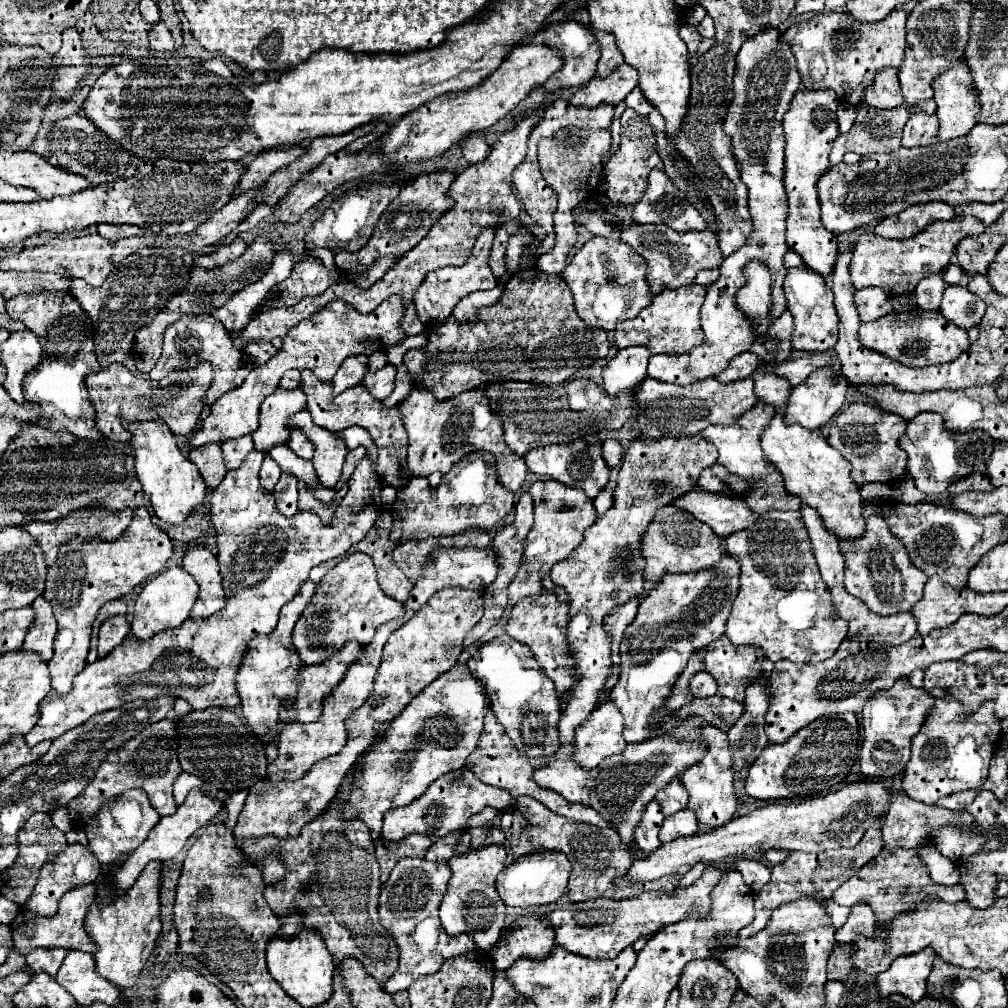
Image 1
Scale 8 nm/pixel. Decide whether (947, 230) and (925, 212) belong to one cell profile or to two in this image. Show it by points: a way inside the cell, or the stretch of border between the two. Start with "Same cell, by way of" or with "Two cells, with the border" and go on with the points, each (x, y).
Two cells, with the border (896, 239), (904, 240), (918, 236), (918, 233), (923, 233), (924, 229), (928, 228), (928, 225), (939, 220), (950, 220), (955, 215)

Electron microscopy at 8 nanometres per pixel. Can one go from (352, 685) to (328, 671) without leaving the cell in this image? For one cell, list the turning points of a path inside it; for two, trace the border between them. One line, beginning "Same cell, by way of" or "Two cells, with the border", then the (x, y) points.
Two cells, with the border (286, 723), (291, 721), (302, 723), (319, 721), (320, 717), (322, 717), (325, 700), (340, 685), (345, 676)

